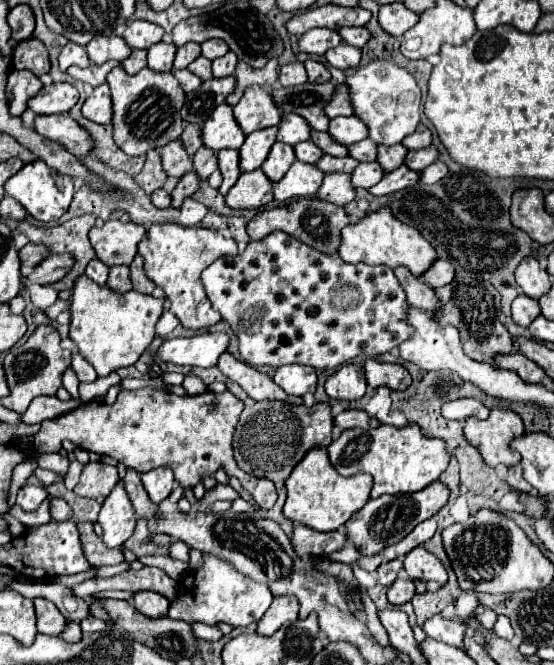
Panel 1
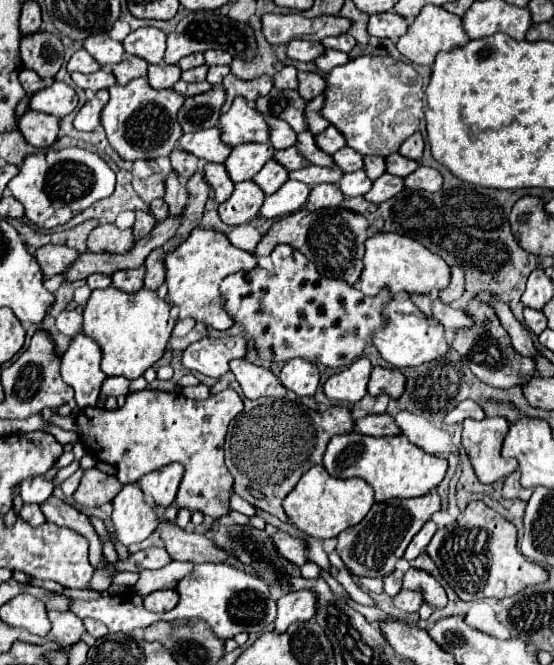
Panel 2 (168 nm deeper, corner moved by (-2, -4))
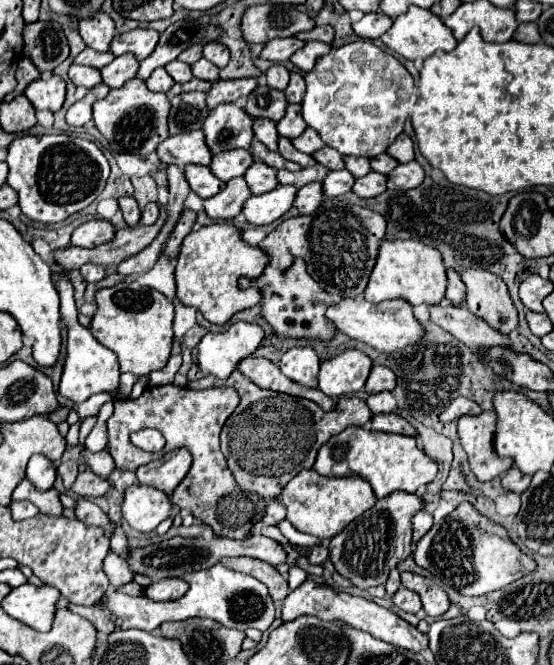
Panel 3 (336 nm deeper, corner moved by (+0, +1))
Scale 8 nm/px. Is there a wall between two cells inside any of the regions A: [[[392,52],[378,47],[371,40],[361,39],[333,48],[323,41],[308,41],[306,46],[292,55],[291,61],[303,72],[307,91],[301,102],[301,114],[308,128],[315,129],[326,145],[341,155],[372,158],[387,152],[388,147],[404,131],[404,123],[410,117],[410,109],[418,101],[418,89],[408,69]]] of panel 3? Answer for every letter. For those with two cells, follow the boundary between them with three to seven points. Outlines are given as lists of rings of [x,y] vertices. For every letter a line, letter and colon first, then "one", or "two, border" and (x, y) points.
A: two, border (333, 50), (321, 57), (310, 70), (303, 72)

